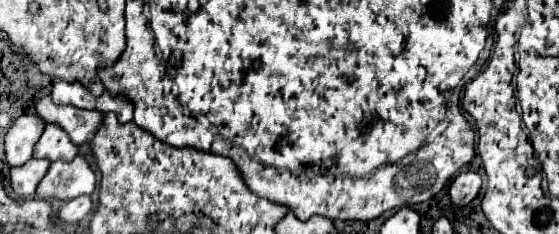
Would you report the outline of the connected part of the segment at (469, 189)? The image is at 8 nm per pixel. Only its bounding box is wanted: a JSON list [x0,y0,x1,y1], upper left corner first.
[448,171,482,207]

